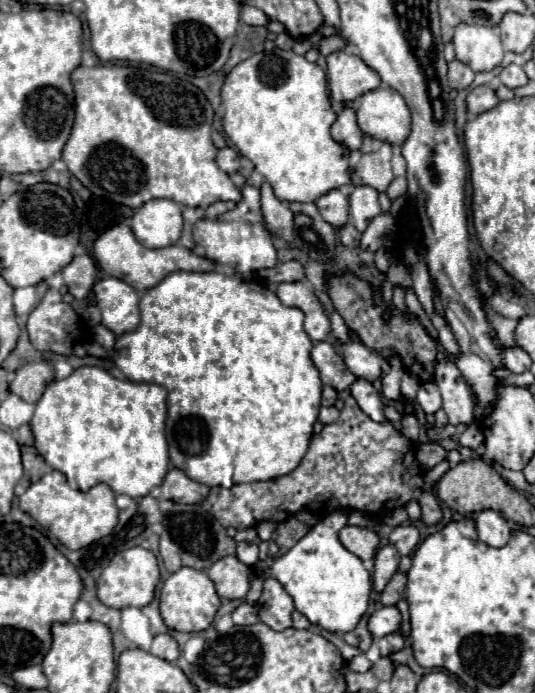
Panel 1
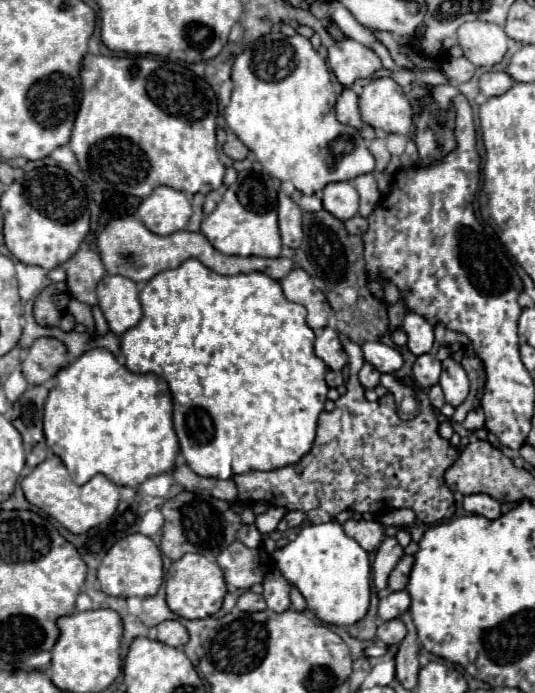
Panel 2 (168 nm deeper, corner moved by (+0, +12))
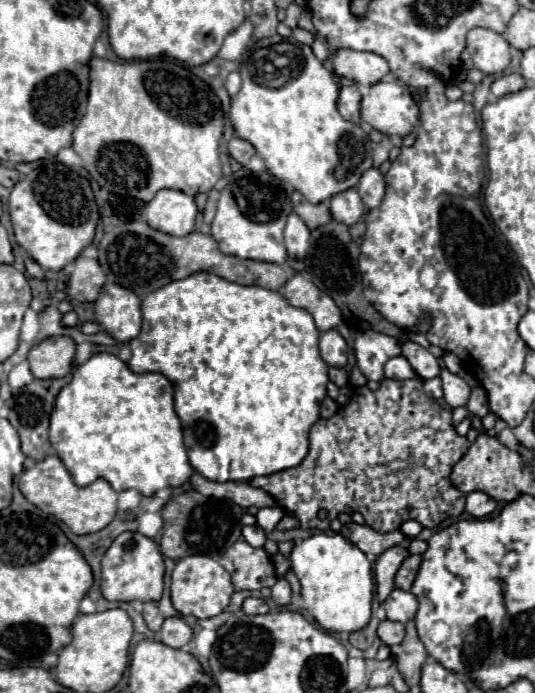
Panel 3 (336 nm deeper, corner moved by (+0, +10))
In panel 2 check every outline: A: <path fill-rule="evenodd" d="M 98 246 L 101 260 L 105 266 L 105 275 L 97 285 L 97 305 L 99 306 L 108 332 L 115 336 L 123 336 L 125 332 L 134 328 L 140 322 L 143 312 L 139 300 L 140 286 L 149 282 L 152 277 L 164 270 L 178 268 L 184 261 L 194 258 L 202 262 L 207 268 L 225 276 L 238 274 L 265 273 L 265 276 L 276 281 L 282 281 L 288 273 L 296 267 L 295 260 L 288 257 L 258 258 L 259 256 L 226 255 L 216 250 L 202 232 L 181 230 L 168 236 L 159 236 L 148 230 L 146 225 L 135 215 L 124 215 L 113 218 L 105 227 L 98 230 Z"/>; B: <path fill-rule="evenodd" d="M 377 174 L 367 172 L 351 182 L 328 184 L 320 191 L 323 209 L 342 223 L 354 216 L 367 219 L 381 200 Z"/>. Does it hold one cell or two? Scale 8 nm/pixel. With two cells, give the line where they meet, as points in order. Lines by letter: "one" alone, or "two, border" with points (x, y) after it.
A: two, border (105, 273), (124, 275), (140, 285)
B: two, border (351, 182), (358, 194), (359, 214)

